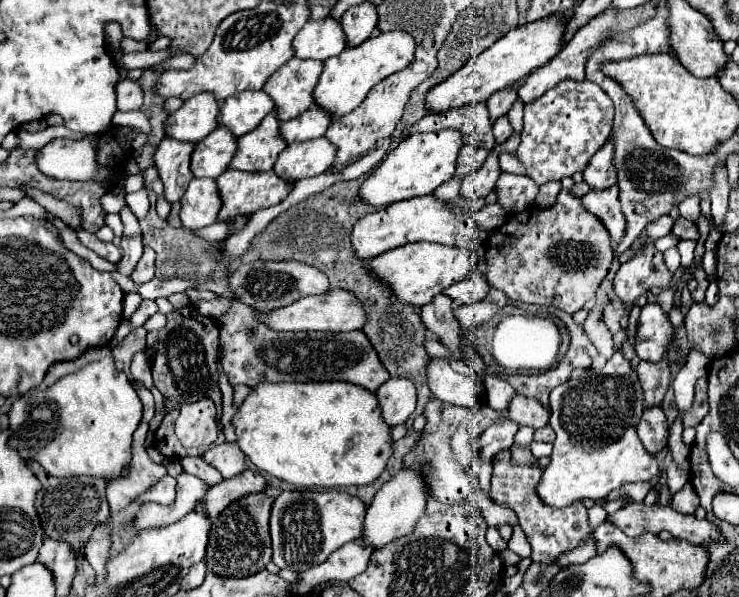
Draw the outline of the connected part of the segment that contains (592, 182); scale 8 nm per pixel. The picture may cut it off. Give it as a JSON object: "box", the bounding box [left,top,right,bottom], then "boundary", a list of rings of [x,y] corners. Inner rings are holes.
{"box":[583,139,617,189],"boundary":[[[611,139],[599,149],[599,153],[593,155],[591,163],[583,171],[585,183],[589,183],[591,189],[607,189],[617,183],[615,167],[613,167],[613,147]]]}

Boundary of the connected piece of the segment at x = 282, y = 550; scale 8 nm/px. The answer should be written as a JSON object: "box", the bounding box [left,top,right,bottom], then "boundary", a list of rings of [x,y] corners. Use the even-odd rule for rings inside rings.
{"box":[271,491,365,573],"boundary":[[[283,491],[271,509],[273,563],[295,573],[323,563],[333,551],[361,537],[365,503],[341,491]]]}

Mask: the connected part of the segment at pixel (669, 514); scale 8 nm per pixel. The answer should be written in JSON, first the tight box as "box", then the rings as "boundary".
{"box":[611,501,721,545],"boundary":[[[629,501],[627,507],[619,509],[617,513],[613,513],[611,517],[611,523],[615,523],[615,527],[619,527],[627,537],[635,537],[635,535],[641,535],[643,531],[651,531],[651,533],[659,533],[659,531],[669,531],[673,537],[677,539],[687,539],[689,543],[695,543],[695,545],[701,545],[701,543],[709,543],[709,541],[717,541],[721,535],[717,531],[715,525],[711,525],[707,519],[699,521],[695,519],[693,515],[681,515],[677,511],[673,511],[671,507],[657,507],[657,505],[643,505],[643,503],[635,503],[635,501]]]}

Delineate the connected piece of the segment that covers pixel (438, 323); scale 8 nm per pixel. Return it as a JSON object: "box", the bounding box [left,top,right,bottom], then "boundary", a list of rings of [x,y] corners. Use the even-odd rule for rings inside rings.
{"box":[421,295,463,357],"boundary":[[[437,295],[431,303],[421,307],[423,325],[439,337],[439,341],[453,351],[453,355],[463,357],[463,343],[459,333],[459,323],[453,317],[451,299],[447,295]]]}

